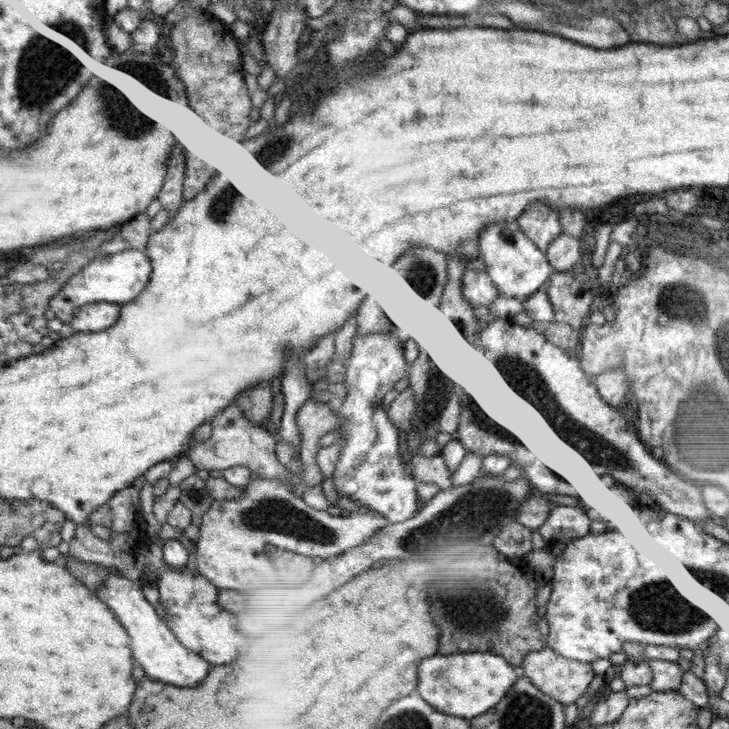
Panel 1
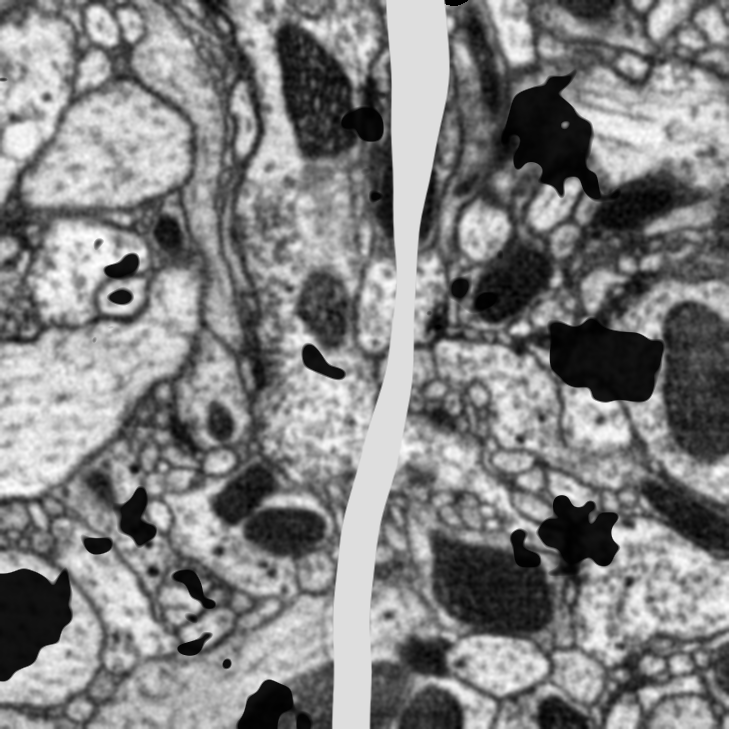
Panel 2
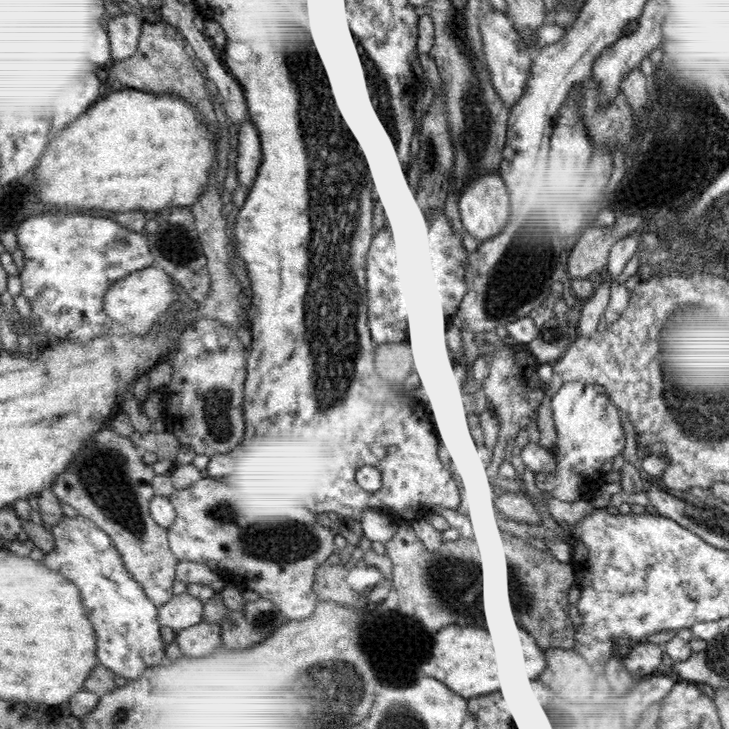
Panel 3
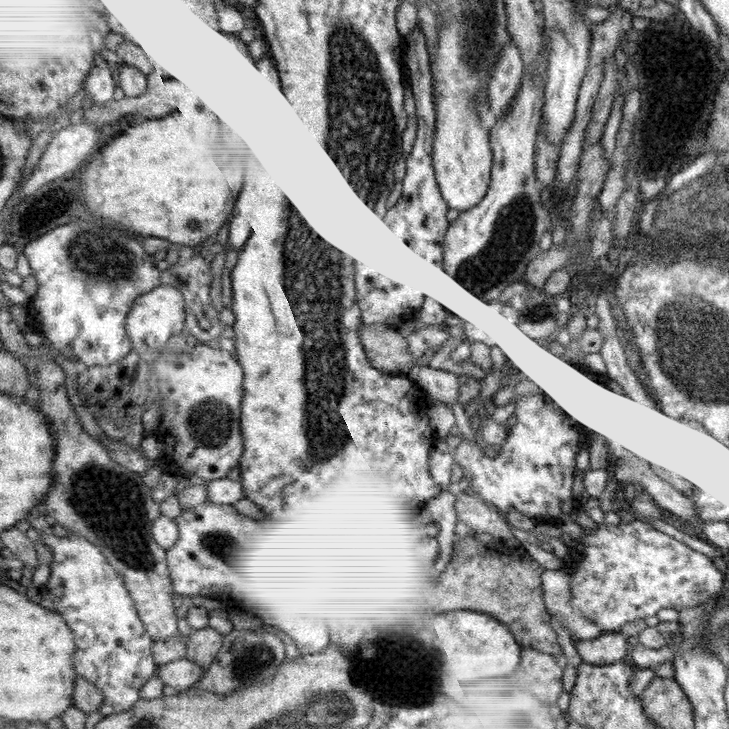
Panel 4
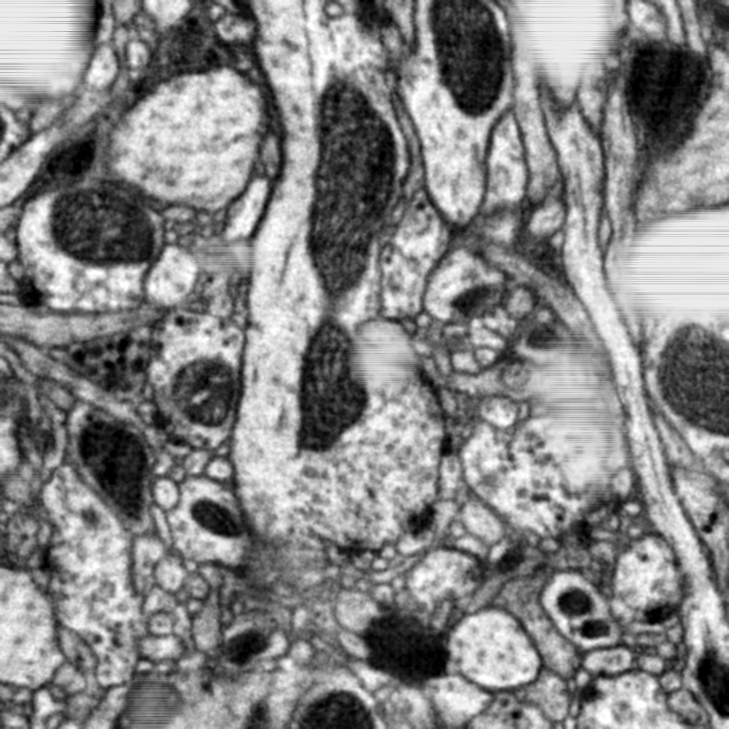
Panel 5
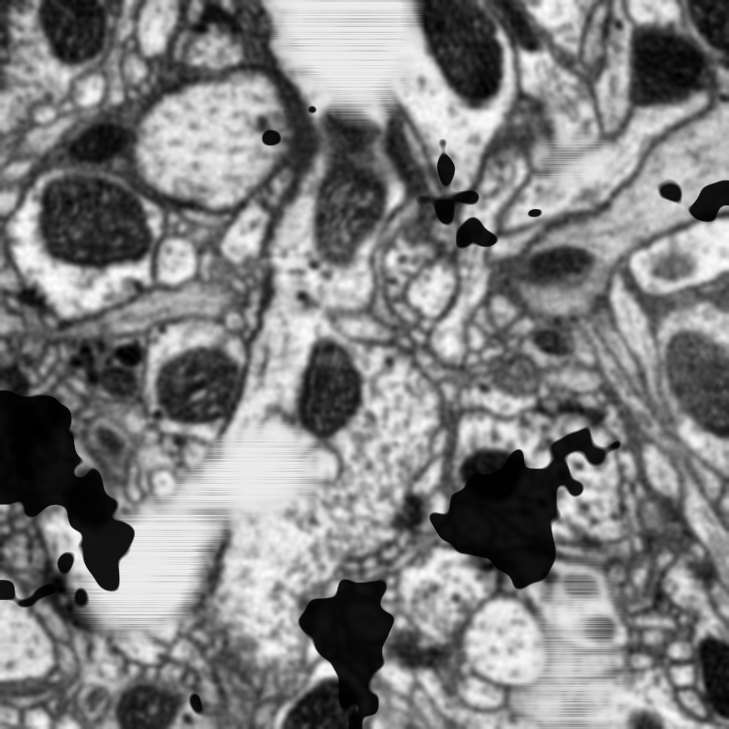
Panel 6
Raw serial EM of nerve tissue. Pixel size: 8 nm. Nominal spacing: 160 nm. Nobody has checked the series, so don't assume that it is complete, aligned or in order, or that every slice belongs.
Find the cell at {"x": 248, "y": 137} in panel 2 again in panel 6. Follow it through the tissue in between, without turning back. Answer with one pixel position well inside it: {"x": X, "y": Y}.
{"x": 246, "y": 238}

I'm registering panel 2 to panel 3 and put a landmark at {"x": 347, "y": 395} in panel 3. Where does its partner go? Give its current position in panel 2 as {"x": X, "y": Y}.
{"x": 341, "y": 391}

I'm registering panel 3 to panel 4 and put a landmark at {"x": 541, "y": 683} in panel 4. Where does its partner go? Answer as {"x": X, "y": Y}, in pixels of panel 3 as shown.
{"x": 568, "y": 690}

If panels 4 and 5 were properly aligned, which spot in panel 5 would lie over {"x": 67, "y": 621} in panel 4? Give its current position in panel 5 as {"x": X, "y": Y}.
{"x": 72, "y": 591}

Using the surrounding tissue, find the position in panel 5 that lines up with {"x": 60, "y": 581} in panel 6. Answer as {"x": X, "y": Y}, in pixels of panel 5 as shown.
{"x": 60, "y": 581}

